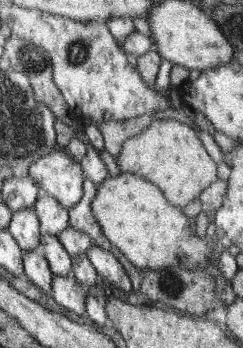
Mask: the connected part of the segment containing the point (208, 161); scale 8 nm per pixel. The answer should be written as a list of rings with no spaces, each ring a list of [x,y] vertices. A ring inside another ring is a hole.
[[[154,119],[147,127],[129,138],[116,157],[122,171],[137,174],[161,187],[174,206],[184,208],[201,196],[216,179],[216,166],[190,125],[176,119]]]

